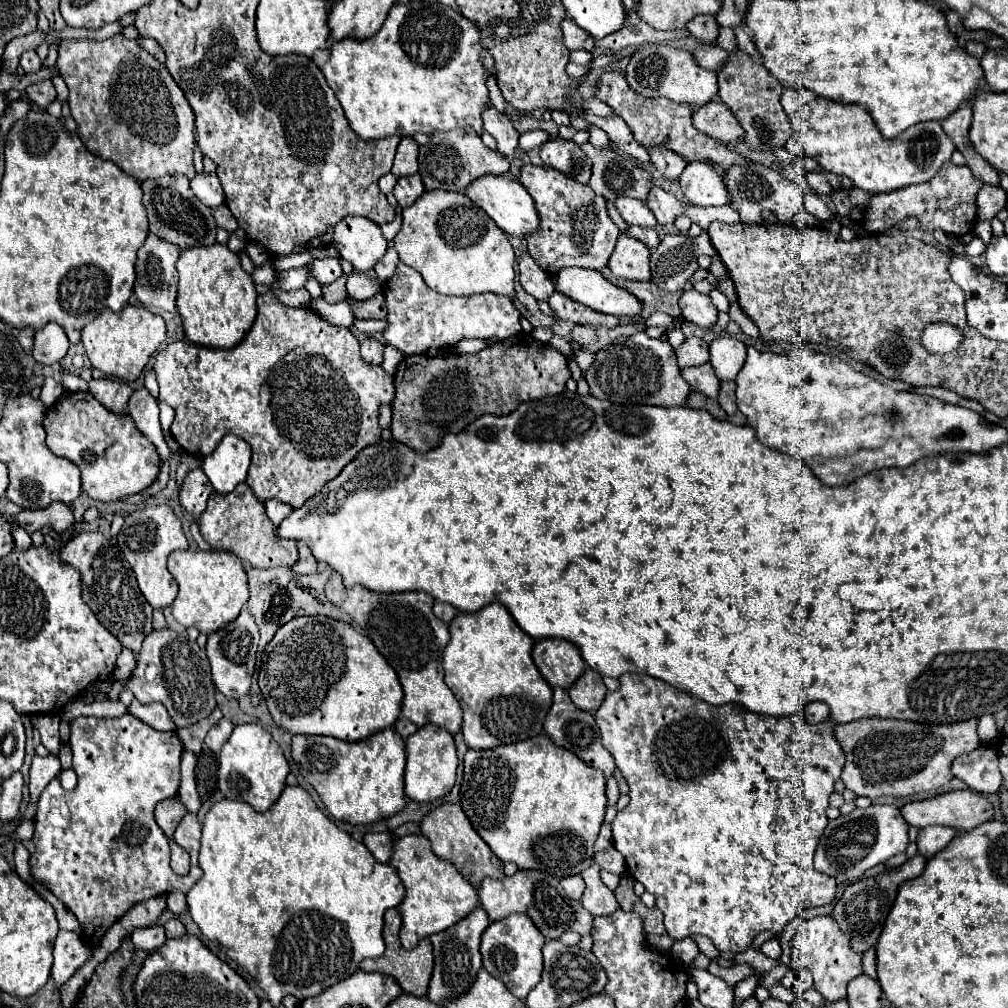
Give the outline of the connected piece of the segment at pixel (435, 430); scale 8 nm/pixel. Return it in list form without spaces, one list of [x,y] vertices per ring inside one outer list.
[[[524,331],[474,355],[408,355],[398,363],[394,375],[396,397],[390,431],[396,441],[416,451],[428,451],[438,447],[444,435],[464,431],[482,415],[508,415],[524,401],[562,393],[568,379],[568,359],[546,343],[536,343]]]

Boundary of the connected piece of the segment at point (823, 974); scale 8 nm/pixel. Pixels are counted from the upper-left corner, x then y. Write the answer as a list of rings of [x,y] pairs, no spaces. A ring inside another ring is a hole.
[[[828,915],[812,917],[800,923],[794,939],[792,939],[792,955],[790,955],[792,969],[808,969],[814,975],[816,991],[828,999],[838,1001],[846,997],[846,985],[850,979],[862,973],[862,955],[850,949],[850,937],[836,925],[836,921]]]

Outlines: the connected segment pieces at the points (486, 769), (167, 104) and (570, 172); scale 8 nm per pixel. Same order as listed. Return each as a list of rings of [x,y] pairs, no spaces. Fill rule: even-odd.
[[[540,733],[528,741],[494,749],[468,749],[464,757],[460,805],[472,827],[502,863],[514,863],[518,869],[540,869],[556,879],[564,879],[582,873],[594,861],[594,843],[606,813],[604,789],[606,777],[600,769],[588,767],[570,751],[554,745],[546,733]]]
[[[116,35],[104,41],[94,39],[62,39],[58,43],[60,77],[70,89],[68,105],[80,129],[80,139],[98,157],[114,161],[126,175],[144,181],[182,173],[188,179],[196,175],[192,165],[194,149],[194,113],[182,89],[172,79],[166,65],[158,63],[136,39]]]
[[[554,137],[554,139],[546,141],[540,147],[540,159],[544,165],[548,165],[556,171],[562,171],[564,175],[568,175],[570,179],[574,179],[578,183],[586,185],[590,181],[592,163],[584,155],[580,145],[570,139]]]

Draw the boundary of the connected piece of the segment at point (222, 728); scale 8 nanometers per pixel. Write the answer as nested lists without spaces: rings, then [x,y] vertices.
[[[222,719],[218,725],[214,725],[206,735],[208,749],[214,751],[214,753],[220,753],[222,745],[228,741],[228,735],[232,733],[232,729],[234,729],[234,725],[228,719]]]

